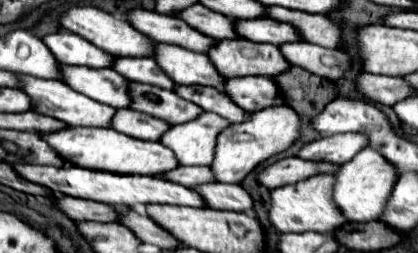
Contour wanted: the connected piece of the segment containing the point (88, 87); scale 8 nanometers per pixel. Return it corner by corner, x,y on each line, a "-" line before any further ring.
59,63
59,75
63,83
99,103
111,107
127,107
127,95
123,95
123,81
127,79
109,67
93,69

